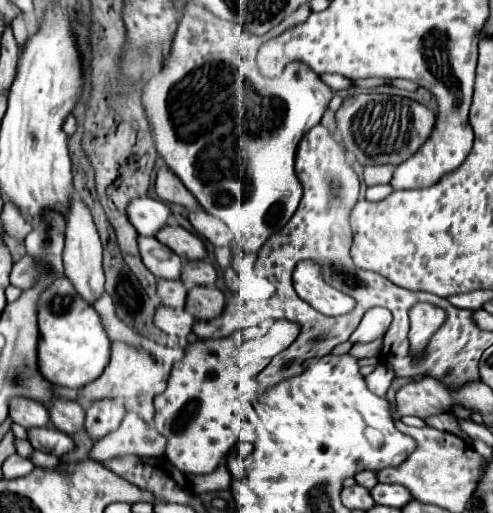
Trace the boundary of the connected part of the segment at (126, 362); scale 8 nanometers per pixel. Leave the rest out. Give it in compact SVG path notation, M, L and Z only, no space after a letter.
M112 343L110 347L110 361L106 365L106 369L102 371L102 377L98 377L98 381L92 381L90 385L84 385L78 395L82 399L82 403L92 403L92 401L100 401L100 399L124 399L124 397L134 397L140 395L144 391L144 387L148 385L150 379L158 379L162 375L160 365L144 351L132 347L132 345L124 345L124 343Z

